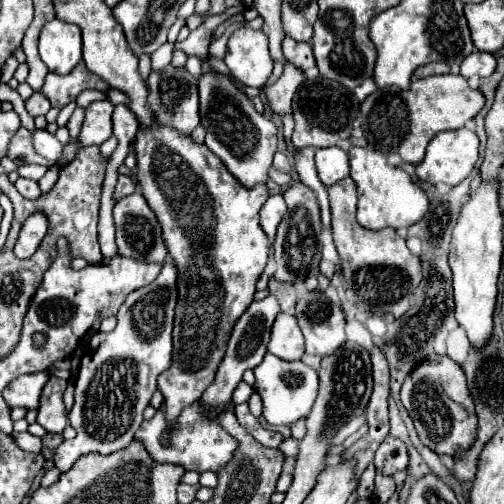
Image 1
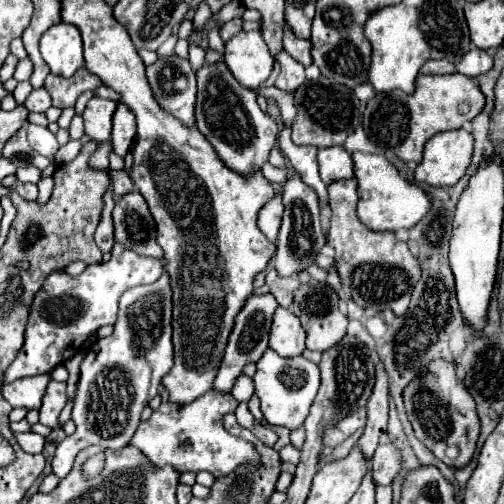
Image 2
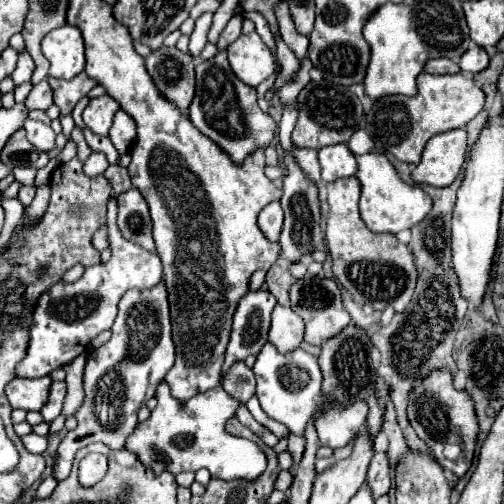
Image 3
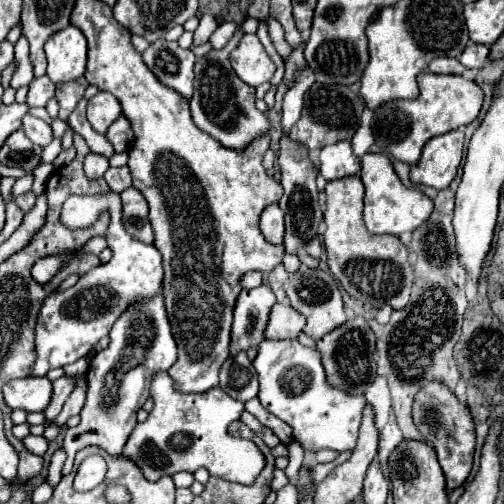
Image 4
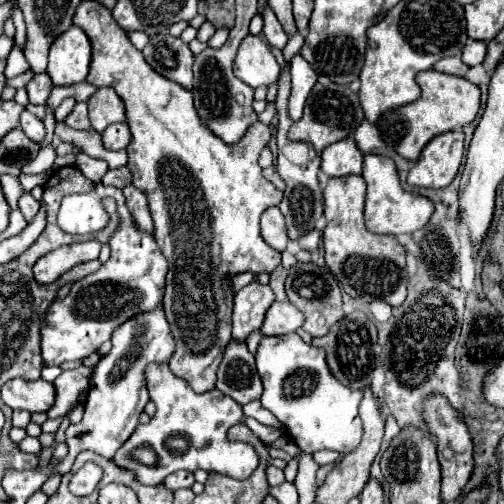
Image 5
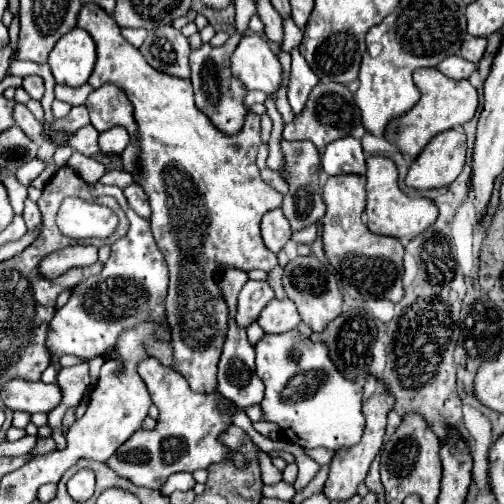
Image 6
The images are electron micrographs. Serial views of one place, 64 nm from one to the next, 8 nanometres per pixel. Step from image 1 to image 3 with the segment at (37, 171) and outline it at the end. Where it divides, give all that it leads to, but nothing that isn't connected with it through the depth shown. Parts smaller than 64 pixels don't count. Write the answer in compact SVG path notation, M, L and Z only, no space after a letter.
M16 166L12 172L16 181L23 185L33 185L37 170L29 166Z

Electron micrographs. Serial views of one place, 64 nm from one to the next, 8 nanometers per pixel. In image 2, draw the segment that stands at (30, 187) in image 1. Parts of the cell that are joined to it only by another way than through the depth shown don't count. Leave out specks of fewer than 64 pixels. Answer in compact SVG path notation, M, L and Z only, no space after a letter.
M16 182L16 192L26 198L26 200L36 200L38 196L38 186L36 184L30 184L30 182Z

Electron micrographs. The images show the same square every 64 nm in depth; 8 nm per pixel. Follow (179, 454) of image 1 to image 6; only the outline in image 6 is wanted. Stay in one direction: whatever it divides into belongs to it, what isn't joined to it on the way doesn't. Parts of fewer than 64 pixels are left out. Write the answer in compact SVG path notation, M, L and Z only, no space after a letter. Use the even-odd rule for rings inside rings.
M156 358L140 362L138 374L146 382L152 402L160 408L160 416L156 420L154 430L138 430L106 460L118 476L132 480L136 486L160 488L174 472L194 472L198 468L208 468L220 462L232 462L236 464L236 468L246 468L248 458L242 452L228 450L228 446L218 440L218 436L226 432L228 426L232 426L232 410L220 408L224 400L220 392L192 392L188 382L178 372L168 366L162 366ZM140 452L148 456L148 462L140 462L136 458L136 454Z

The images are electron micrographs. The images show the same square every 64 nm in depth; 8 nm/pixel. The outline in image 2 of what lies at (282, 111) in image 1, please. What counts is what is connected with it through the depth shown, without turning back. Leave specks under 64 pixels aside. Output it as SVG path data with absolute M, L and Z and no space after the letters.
M284 50L276 56L276 60L280 62L282 70L280 70L280 76L276 80L276 88L284 90L284 92L294 92L300 84L304 84L306 76L304 76L304 66L298 64L294 58L290 58Z

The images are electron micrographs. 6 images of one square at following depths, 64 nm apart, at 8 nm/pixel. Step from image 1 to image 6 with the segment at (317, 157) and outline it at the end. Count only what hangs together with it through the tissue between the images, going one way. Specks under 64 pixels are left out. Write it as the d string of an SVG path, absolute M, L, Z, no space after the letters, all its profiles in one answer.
M346 136L346 138L334 140L332 144L328 144L326 152L322 156L322 170L328 176L364 174L366 162L364 162L360 142L352 136Z

